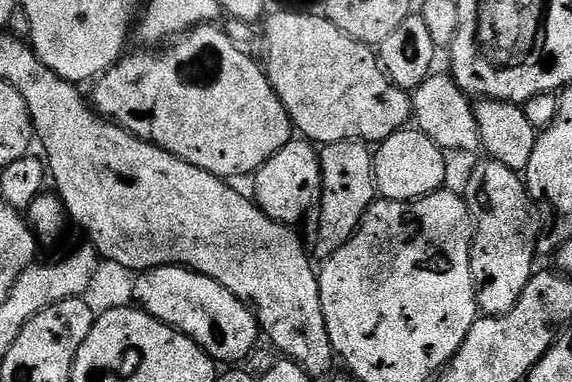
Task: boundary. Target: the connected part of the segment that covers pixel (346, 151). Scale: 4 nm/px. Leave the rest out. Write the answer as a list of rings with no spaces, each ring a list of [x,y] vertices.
[[[339,141],[338,143],[326,143],[320,148],[319,151],[321,157],[321,201],[319,204],[319,216],[321,220],[317,223],[317,251],[321,254],[321,257],[328,257],[333,254],[334,251],[339,250],[343,244],[351,238],[357,231],[358,225],[361,224],[362,217],[367,213],[369,206],[378,198],[379,192],[376,183],[373,181],[373,157],[374,152],[370,150],[366,144],[360,141]]]

